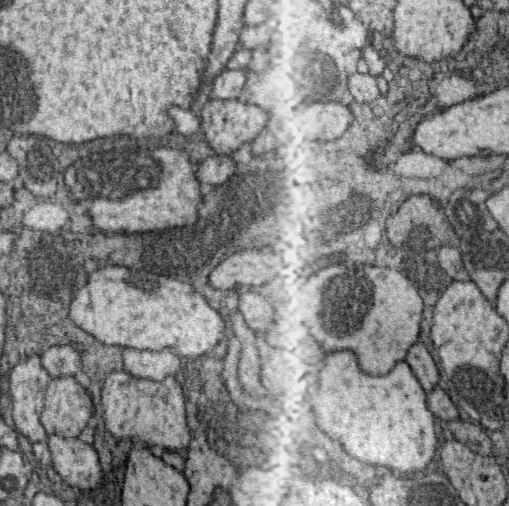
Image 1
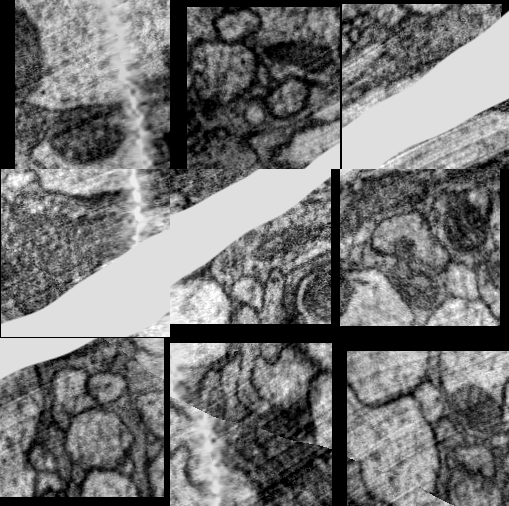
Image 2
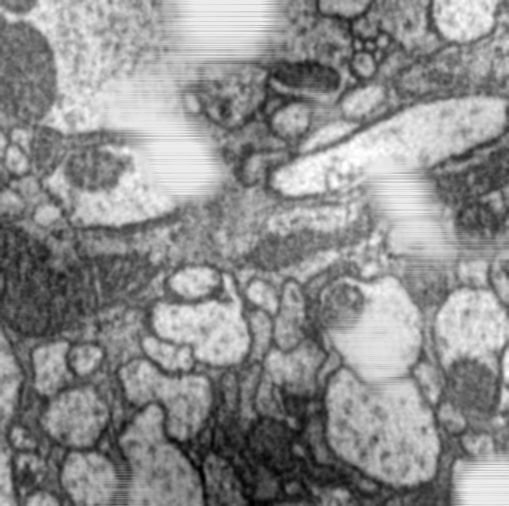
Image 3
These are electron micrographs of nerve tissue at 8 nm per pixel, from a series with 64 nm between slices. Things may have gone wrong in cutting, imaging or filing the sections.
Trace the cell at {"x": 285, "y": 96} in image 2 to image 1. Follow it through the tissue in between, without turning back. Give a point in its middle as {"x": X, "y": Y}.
{"x": 326, "y": 120}

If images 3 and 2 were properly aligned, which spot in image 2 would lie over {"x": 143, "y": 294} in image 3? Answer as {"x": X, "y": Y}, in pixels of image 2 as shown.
{"x": 110, "y": 255}

